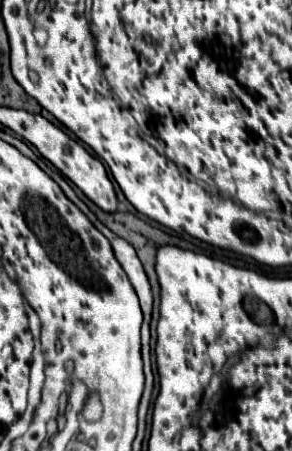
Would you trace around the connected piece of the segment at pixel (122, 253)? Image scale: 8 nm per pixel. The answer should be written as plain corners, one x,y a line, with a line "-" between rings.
105,228
105,230
101,230
101,232
109,238
117,260
121,262
123,270
127,272
127,276
129,276
129,280
131,280
131,284
133,284
137,296
139,296
141,310
147,312
147,314
151,314
151,306
153,306
151,286
149,286
147,274
145,274
145,270
143,270
143,266
141,266
137,254
135,254
135,248
133,248
127,240
123,240
123,238
119,238
117,234
113,234
109,228

